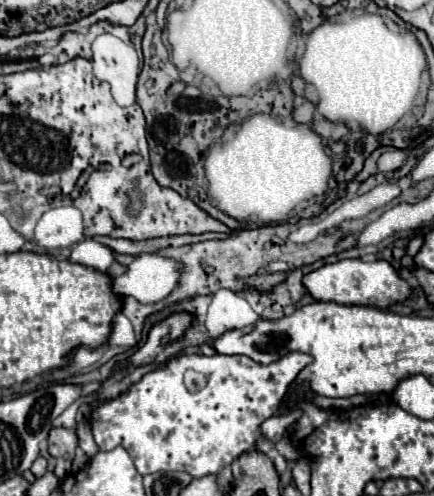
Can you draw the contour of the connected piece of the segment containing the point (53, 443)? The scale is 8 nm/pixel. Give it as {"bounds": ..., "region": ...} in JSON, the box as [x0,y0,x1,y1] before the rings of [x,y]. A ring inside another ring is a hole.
{"bounds":[48,429,78,479],"region":[[[52,429],[50,439],[48,439],[50,455],[58,459],[56,463],[56,477],[64,479],[64,475],[70,471],[70,463],[74,459],[74,449],[78,445],[76,433],[70,429]]]}

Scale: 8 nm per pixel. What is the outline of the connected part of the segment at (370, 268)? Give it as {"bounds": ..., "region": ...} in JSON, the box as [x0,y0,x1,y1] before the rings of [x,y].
{"bounds":[304,259,412,309],"region":[[[342,259],[338,263],[324,265],[304,277],[308,293],[318,301],[334,301],[338,305],[366,305],[386,309],[394,303],[404,303],[412,297],[412,285],[400,277],[400,273],[384,259],[366,263],[360,259]]]}

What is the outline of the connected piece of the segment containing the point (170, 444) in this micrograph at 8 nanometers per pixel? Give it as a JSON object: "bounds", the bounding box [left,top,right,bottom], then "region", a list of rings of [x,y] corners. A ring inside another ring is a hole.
{"bounds":[90,353,312,477],"region":[[[288,353],[280,361],[274,361],[270,365],[260,365],[244,355],[174,355],[168,359],[168,365],[164,369],[156,369],[144,375],[138,383],[134,383],[128,391],[120,393],[116,399],[104,401],[92,409],[90,425],[94,441],[100,451],[124,447],[134,459],[140,475],[150,475],[158,471],[186,471],[192,477],[218,475],[242,453],[252,451],[258,439],[266,439],[260,425],[280,411],[284,397],[292,389],[292,383],[310,361],[312,359],[304,353]],[[186,371],[202,375],[204,383],[196,385],[196,389],[188,387],[184,379]]]}

